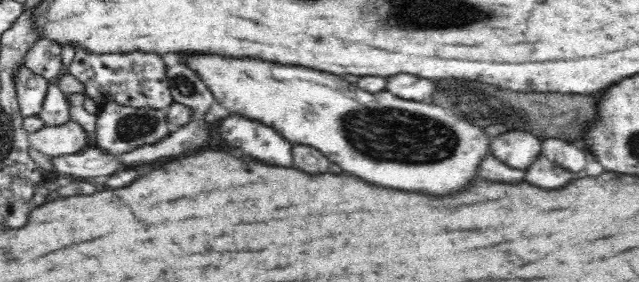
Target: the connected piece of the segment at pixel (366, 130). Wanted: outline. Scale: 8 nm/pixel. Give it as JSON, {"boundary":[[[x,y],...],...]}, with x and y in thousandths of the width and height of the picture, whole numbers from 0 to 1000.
{"boundary":[[[307,191],[305,199],[291,199],[288,209],[290,223],[319,284],[327,319],[335,333],[338,358],[347,379],[354,379],[360,401],[376,401],[376,408],[385,408],[391,422],[410,429],[413,443],[429,450],[435,472],[441,472],[457,507],[485,514],[485,521],[501,528],[520,578],[532,585],[541,613],[548,613],[554,628],[563,628],[563,635],[570,635],[573,649],[582,649],[582,656],[613,663],[613,670],[623,670],[623,677],[651,677],[651,684],[679,691],[679,699],[689,699],[689,691],[701,699],[707,684],[726,677],[748,628],[748,585],[767,543],[767,493],[757,479],[757,465],[751,450],[745,450],[745,436],[739,440],[729,422],[720,422],[715,404],[698,394],[685,372],[676,372],[676,365],[654,365],[654,358],[623,351],[620,337],[613,337],[607,323],[595,323],[595,330],[582,337],[582,330],[567,323],[557,301],[551,301],[551,294],[545,294],[545,287],[538,287],[526,266],[516,266],[516,259],[507,259],[507,252],[488,252],[482,238],[454,238],[454,230],[435,230],[435,223],[419,223],[419,216],[413,223],[413,216],[401,216],[401,209],[351,209],[351,202],[338,202],[335,191]]]}

